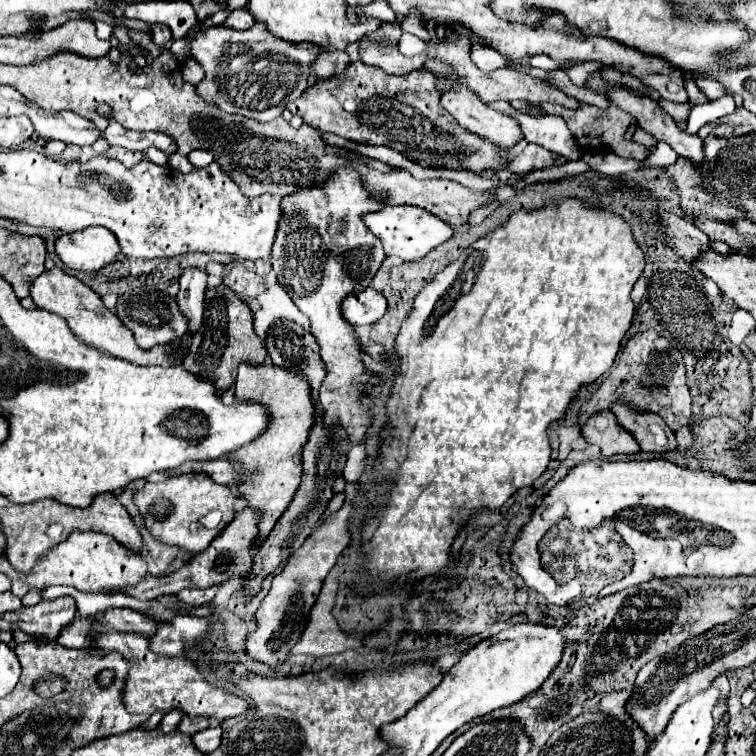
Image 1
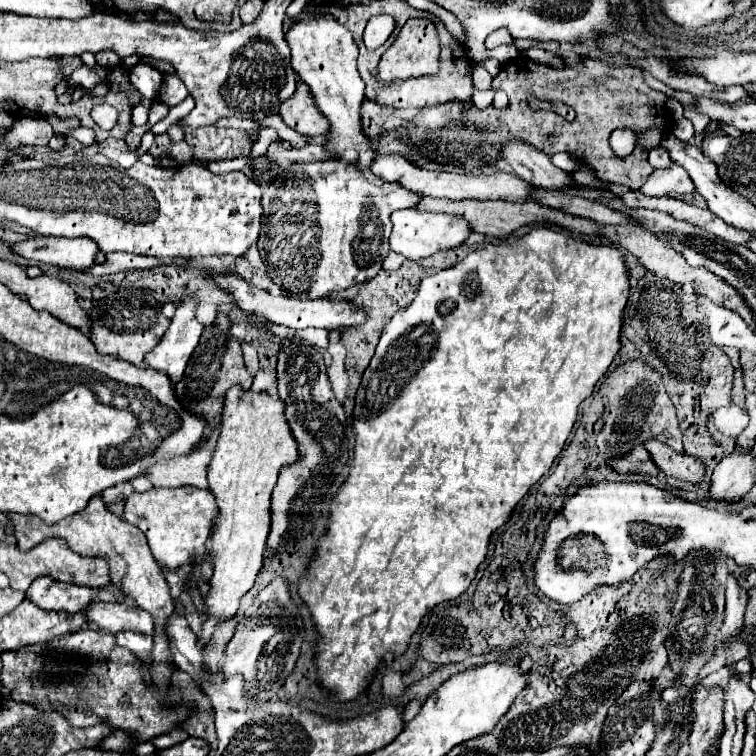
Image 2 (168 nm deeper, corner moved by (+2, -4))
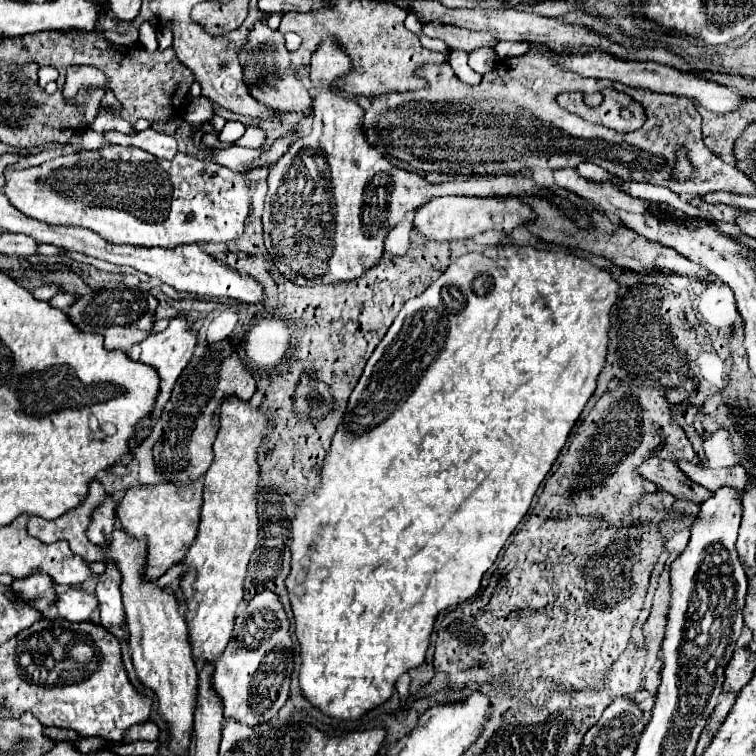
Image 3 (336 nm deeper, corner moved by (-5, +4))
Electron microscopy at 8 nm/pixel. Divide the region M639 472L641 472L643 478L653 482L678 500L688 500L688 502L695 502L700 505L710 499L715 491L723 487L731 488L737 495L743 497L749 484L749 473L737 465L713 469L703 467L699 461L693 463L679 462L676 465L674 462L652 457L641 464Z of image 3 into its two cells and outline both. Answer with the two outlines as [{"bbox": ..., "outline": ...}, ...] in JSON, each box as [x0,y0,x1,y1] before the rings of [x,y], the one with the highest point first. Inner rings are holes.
[{"bbox":[639,457,713,505],"outline":[[[659,457],[645,460],[639,472],[643,478],[653,482],[678,500],[688,500],[701,505],[713,496],[712,491],[692,482],[674,462],[662,460]]]},{"bbox":[677,461,749,497],"outline":[[[699,461],[693,463],[679,462],[677,465],[692,482],[712,491],[712,493],[723,487],[731,488],[740,497],[746,493],[749,473],[741,466],[713,469],[703,467]]]}]

